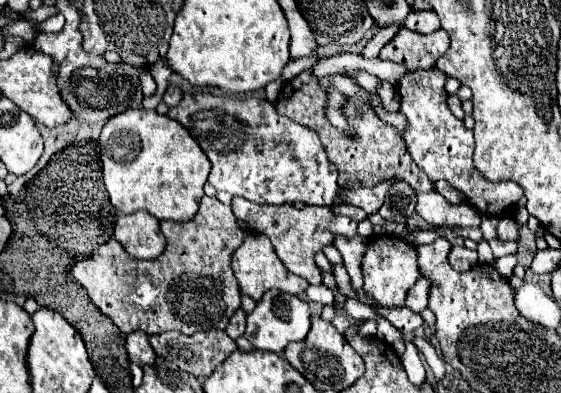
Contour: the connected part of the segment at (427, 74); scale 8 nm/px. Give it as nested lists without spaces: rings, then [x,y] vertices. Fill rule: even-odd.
[[[412,71],[398,81],[400,93],[400,111],[408,117],[408,125],[404,131],[406,147],[416,161],[416,165],[428,175],[430,181],[446,179],[452,187],[456,187],[472,207],[476,207],[482,215],[500,217],[506,215],[508,209],[516,207],[518,199],[524,195],[518,183],[512,181],[488,181],[480,171],[476,171],[472,163],[474,155],[474,135],[464,127],[460,119],[456,119],[446,105],[446,89],[444,81],[448,77],[438,71]]]

